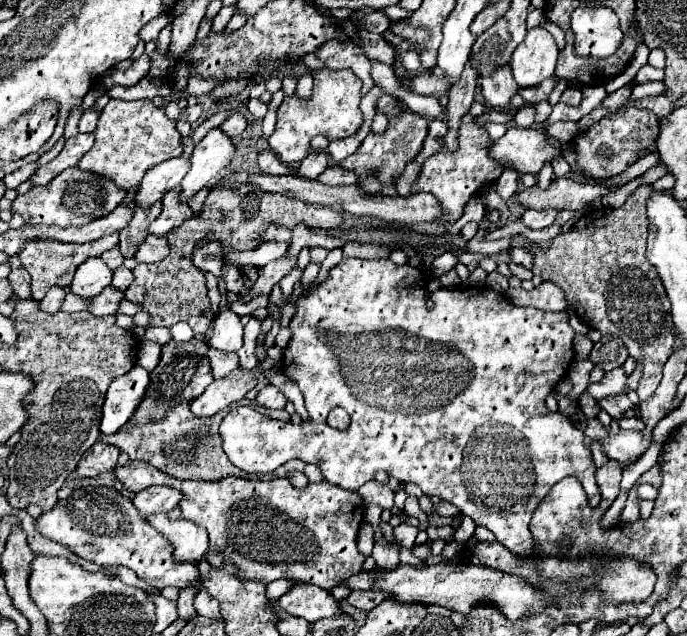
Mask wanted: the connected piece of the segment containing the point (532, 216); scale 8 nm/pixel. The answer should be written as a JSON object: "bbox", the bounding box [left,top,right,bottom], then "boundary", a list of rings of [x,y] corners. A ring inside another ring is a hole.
{"bbox":[522,208,558,230],"boundary":[[[546,208],[546,210],[526,210],[522,214],[522,222],[526,228],[530,230],[538,230],[538,228],[546,228],[550,226],[558,216],[556,208]]]}

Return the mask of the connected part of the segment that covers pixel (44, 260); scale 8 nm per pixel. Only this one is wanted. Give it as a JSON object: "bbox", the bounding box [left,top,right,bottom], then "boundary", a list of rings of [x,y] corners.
{"bbox":[18,232,118,300],"boundary":[[[118,232],[102,236],[100,240],[86,242],[86,244],[62,244],[62,242],[54,242],[54,240],[34,240],[34,242],[26,244],[26,248],[22,252],[18,252],[18,258],[22,260],[22,266],[32,276],[32,298],[42,300],[44,294],[48,292],[48,288],[54,284],[58,284],[58,286],[70,284],[74,270],[82,262],[86,262],[92,256],[102,256],[102,252],[116,248],[116,246],[118,246]]]}

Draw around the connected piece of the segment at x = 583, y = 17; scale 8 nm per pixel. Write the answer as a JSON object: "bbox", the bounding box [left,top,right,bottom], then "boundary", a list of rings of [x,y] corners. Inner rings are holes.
{"bbox":[570,8,624,58],"boundary":[[[576,8],[570,28],[574,32],[574,48],[578,56],[608,58],[624,40],[620,20],[610,8]]]}

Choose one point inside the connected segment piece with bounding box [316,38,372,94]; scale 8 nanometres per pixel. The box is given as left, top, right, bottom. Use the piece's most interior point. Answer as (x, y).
(337, 54)

